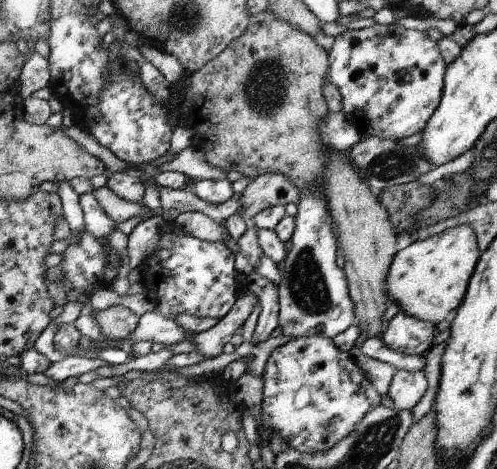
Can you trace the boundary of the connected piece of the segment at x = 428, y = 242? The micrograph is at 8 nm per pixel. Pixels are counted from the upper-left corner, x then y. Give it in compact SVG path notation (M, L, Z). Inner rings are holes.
M465 224L447 228L424 240L410 242L407 246L401 245L399 251L393 256L386 275L386 295L388 296L389 303L395 300L398 308L404 311L405 315L437 325L445 319L451 310L455 310L461 304L469 278L477 265L479 257L480 253L475 234Z

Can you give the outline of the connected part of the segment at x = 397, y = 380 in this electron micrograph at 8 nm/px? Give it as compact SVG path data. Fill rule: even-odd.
M397 370L391 380L387 395L394 408L411 411L427 388L423 370L418 372Z

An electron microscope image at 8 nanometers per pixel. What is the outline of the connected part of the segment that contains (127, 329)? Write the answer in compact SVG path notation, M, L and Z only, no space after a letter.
M122 305L109 306L101 311L92 310L91 316L100 326L100 334L107 339L125 339L138 322L131 309Z

